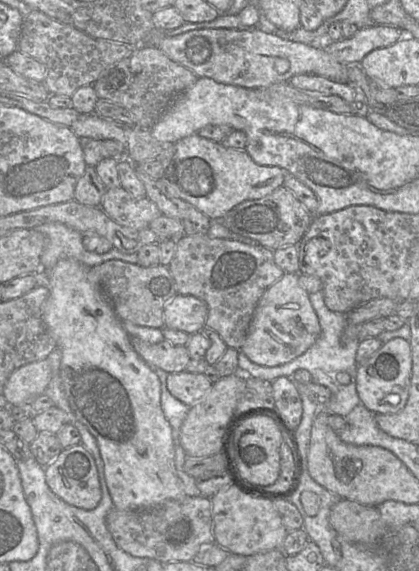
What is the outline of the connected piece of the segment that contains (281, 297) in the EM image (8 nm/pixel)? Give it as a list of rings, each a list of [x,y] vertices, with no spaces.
[[[285,273],[261,296],[240,352],[259,365],[277,366],[292,361],[318,339],[321,326],[309,293],[299,284],[299,273]]]

